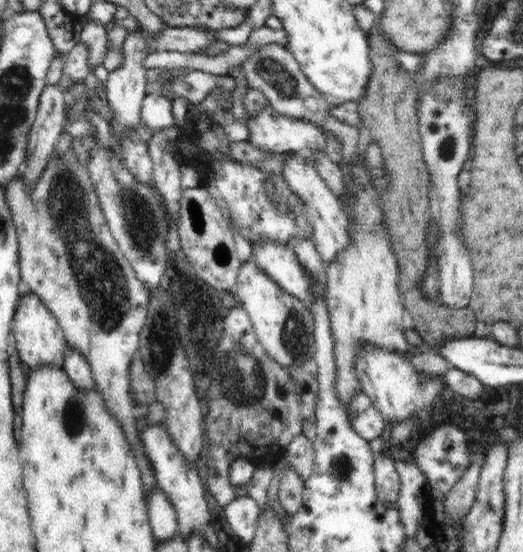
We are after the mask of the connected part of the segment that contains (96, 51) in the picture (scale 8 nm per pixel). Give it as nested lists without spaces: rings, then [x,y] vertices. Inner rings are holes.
[[[83,17],[83,27],[80,33],[80,43],[84,43],[89,50],[88,66],[90,71],[103,64],[107,55],[107,29],[105,24],[98,23],[89,17]]]

